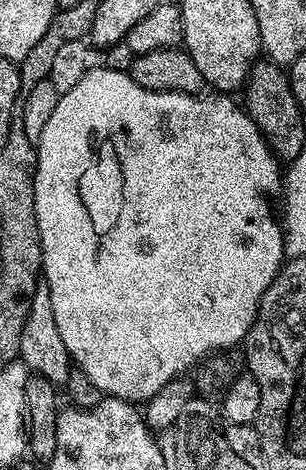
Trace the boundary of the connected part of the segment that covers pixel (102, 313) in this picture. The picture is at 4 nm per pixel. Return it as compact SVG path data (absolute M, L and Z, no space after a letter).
M105 67L94 68L87 68L84 79L80 79L80 83L76 83L76 87L72 87L72 91L59 96L56 103L56 111L52 111L52 115L48 118L48 123L40 135L40 139L36 142L37 148L40 150L40 167L34 171L34 210L36 211L36 223L38 224L38 238L42 244L41 276L44 278L44 283L50 292L52 311L56 315L56 327L60 327L60 339L64 339L64 347L68 347L71 362L77 368L82 369L84 375L88 375L88 379L92 379L94 386L103 395L119 397L120 400L131 403L146 403L169 381L173 381L174 378L181 378L186 373L185 369L191 368L190 370L193 370L203 357L208 357L211 353L216 353L223 349L235 348L239 343L245 342L246 332L250 330L252 323L258 318L258 308L262 302L264 291L268 291L272 279L276 279L276 275L279 269L282 268L284 258L286 257L284 229L280 224L279 218L278 221L274 218L274 209L270 206L270 201L276 200L277 197L279 200L280 194L283 192L284 173L280 168L278 158L275 157L274 152L268 147L268 143L264 139L262 132L256 127L256 123L246 114L245 108L238 106L237 109L234 106L233 100L235 98L233 96L210 95L214 97L206 97L207 95L195 95L193 93L148 91L144 87L140 87L140 83L133 81L129 73L112 71Z

